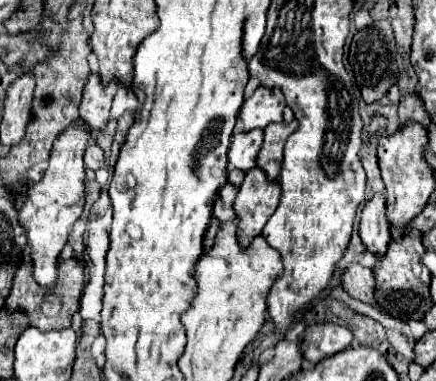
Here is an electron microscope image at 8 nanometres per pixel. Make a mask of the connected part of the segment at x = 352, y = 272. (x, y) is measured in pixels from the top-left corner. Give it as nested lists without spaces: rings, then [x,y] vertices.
[[[350,263],[342,271],[342,287],[350,297],[360,299],[360,301],[370,303],[370,305],[376,305],[374,275],[368,267],[362,267],[360,263]]]

